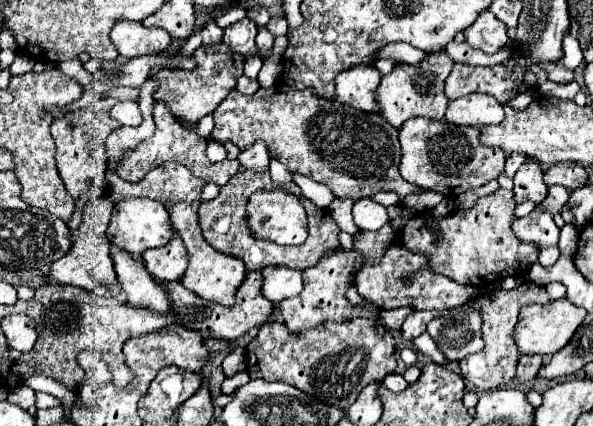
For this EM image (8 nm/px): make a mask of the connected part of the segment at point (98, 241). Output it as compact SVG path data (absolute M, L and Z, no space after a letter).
M101 196L93 202L89 202L89 206L85 208L85 216L83 216L83 224L77 230L77 236L73 240L73 250L69 250L69 254L57 262L51 264L47 280L55 280L57 284L71 284L71 286L79 286L79 288L89 288L93 292L97 292L97 282L101 282L105 286L105 292L109 296L117 296L119 294L119 286L117 286L117 276L113 270L113 260L111 260L111 242L107 238L107 226L113 214L113 206L115 202L109 200L107 196Z

